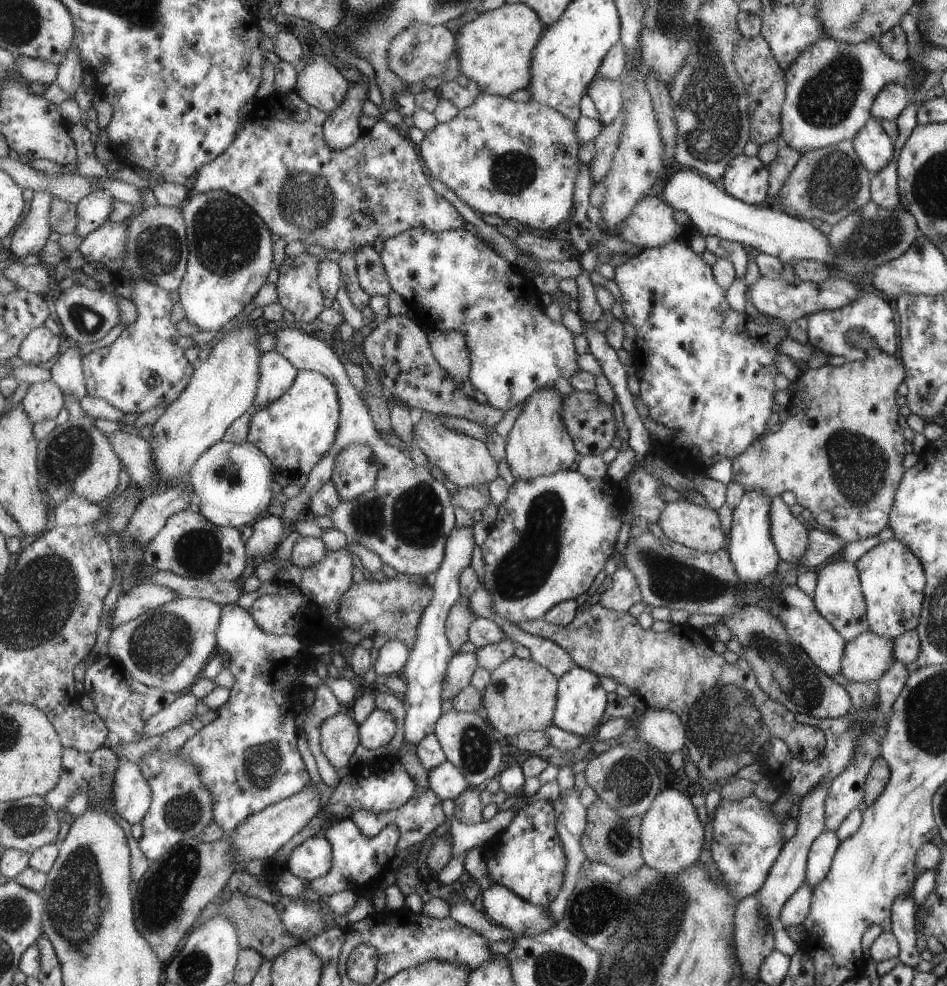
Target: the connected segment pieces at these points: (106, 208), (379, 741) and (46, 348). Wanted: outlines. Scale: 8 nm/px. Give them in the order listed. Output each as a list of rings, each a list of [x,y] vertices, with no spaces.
[[[104,189],[87,195],[78,204],[78,225],[74,234],[81,240],[110,219],[116,199]]]
[[[379,707],[359,725],[362,745],[371,750],[379,746],[387,746],[397,732],[397,724],[393,716]]]
[[[43,325],[37,327],[23,341],[18,357],[27,365],[39,366],[47,364],[53,356],[60,354],[59,350],[61,350],[61,336],[56,336]]]

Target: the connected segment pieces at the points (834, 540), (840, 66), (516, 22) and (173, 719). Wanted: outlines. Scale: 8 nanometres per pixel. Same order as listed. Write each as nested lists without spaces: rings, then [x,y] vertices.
[[[815,526],[808,530],[807,538],[809,547],[795,566],[817,566],[831,558],[833,554],[841,552],[845,546],[845,542],[837,535],[829,534],[829,531]]]
[[[823,37],[807,47],[785,70],[786,92],[780,116],[782,130],[777,138],[781,146],[790,146],[800,155],[840,140],[851,141],[862,128],[862,124],[871,117],[870,106],[881,88],[887,83],[895,83],[903,85],[907,91],[915,90],[921,86],[924,77],[925,72],[915,71],[907,60],[899,62],[887,56],[878,41],[866,40],[847,44],[831,37]]]
[[[505,3],[498,9],[481,12],[475,20],[465,23],[457,36],[462,74],[477,81],[482,92],[490,95],[509,97],[521,89],[527,89],[533,79],[531,65],[534,50],[546,27],[539,13],[525,3]]]
[[[191,692],[181,694],[170,707],[167,707],[164,711],[159,711],[147,721],[141,739],[162,735],[164,732],[191,720],[196,716],[195,710],[197,710],[197,702],[199,702],[197,699],[198,696],[191,694]]]

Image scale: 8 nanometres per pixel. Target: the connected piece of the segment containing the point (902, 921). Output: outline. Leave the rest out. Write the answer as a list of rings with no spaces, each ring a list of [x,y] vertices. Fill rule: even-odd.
[[[899,895],[890,908],[889,930],[898,942],[899,964],[913,967],[920,958],[915,947],[916,908],[911,895]]]

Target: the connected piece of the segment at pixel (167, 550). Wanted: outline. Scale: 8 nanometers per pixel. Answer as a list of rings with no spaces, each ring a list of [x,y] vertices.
[[[187,509],[171,516],[165,528],[146,546],[145,564],[149,569],[209,582],[239,579],[251,568],[242,533],[237,527],[220,527],[207,520],[202,512]]]

